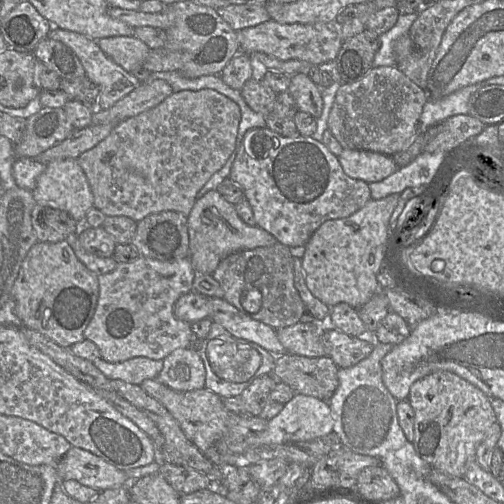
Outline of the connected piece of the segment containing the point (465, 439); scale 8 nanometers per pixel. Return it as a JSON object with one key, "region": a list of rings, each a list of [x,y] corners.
{"region":[[[436,371],[412,384],[408,401],[415,412],[413,445],[417,454],[434,468],[452,476],[463,477],[467,461],[476,460],[477,447],[491,425],[497,422],[490,397],[453,372]]]}

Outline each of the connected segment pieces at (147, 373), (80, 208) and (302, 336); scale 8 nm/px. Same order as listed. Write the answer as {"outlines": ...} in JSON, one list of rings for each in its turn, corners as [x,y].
{"outlines":[[[[100,357],[93,363],[107,378],[121,380],[134,385],[140,385],[147,379],[155,379],[163,368],[163,360],[153,360],[147,357],[135,357],[120,363],[110,363]]],[[[74,158],[46,164],[32,194],[36,203],[65,211],[79,224],[94,207],[88,180]]],[[[302,323],[276,330],[277,337],[287,353],[306,357],[326,356],[326,350],[321,340],[321,325],[319,323]]]]}

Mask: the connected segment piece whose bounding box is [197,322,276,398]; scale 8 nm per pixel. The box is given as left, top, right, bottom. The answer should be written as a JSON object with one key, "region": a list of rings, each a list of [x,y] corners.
{"region":[[[212,322],[207,337],[199,341],[197,350],[206,370],[205,388],[221,398],[241,395],[256,378],[272,375],[275,368],[275,355],[254,342],[234,337],[216,322]]]}

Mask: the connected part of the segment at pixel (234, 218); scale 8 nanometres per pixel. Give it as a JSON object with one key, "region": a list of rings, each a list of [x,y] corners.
{"region":[[[217,190],[196,199],[187,216],[189,234],[188,258],[196,273],[212,274],[222,259],[235,252],[275,245],[276,238],[258,226],[247,225],[237,214],[235,205],[227,202]]]}

